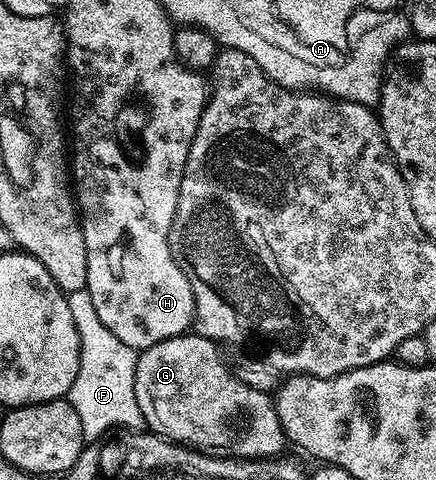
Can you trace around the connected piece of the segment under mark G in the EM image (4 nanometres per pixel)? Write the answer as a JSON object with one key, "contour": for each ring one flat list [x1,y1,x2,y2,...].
{"contour":[[183,333,137,354,134,397,138,397,144,427,153,435,193,449,211,449,242,459,279,456,286,440,273,396,238,381,219,349,211,339]]}

